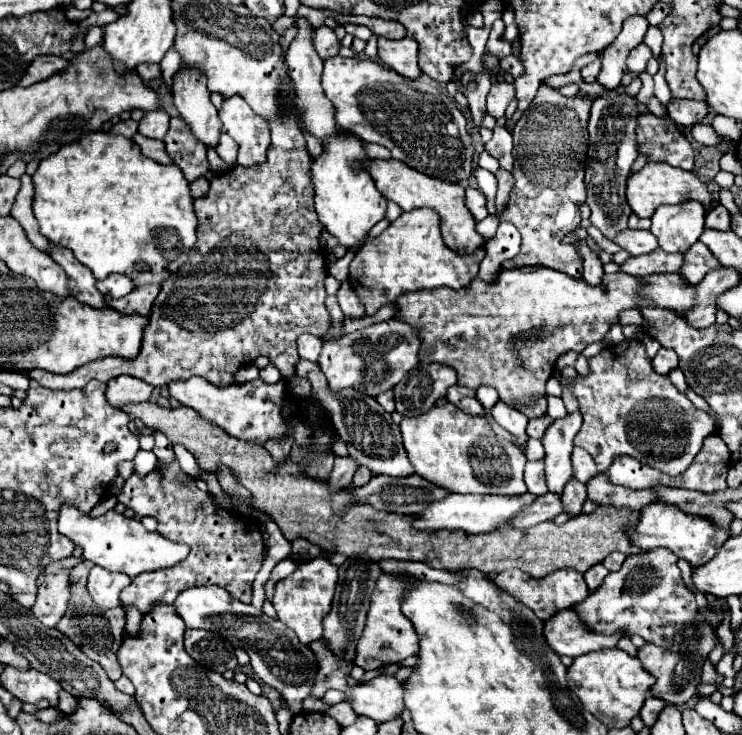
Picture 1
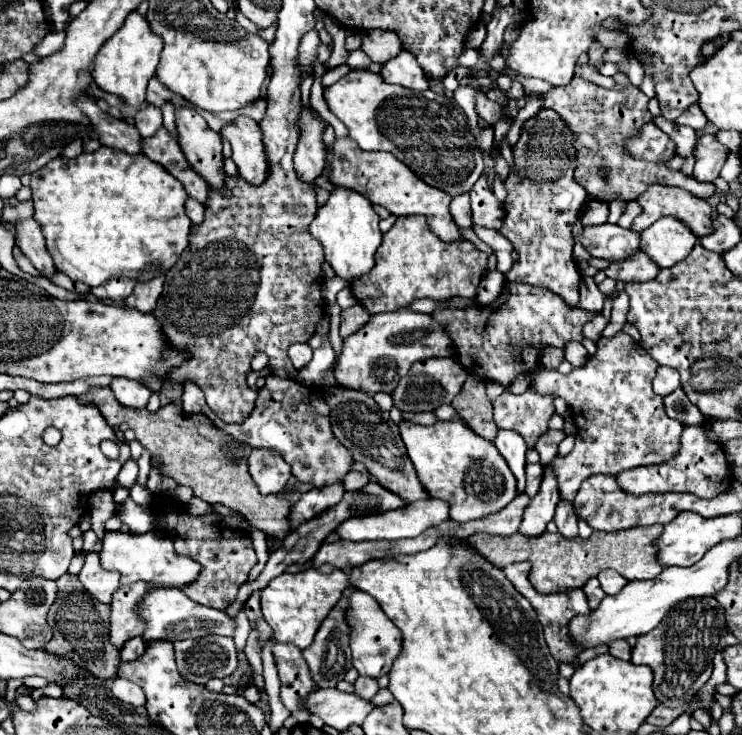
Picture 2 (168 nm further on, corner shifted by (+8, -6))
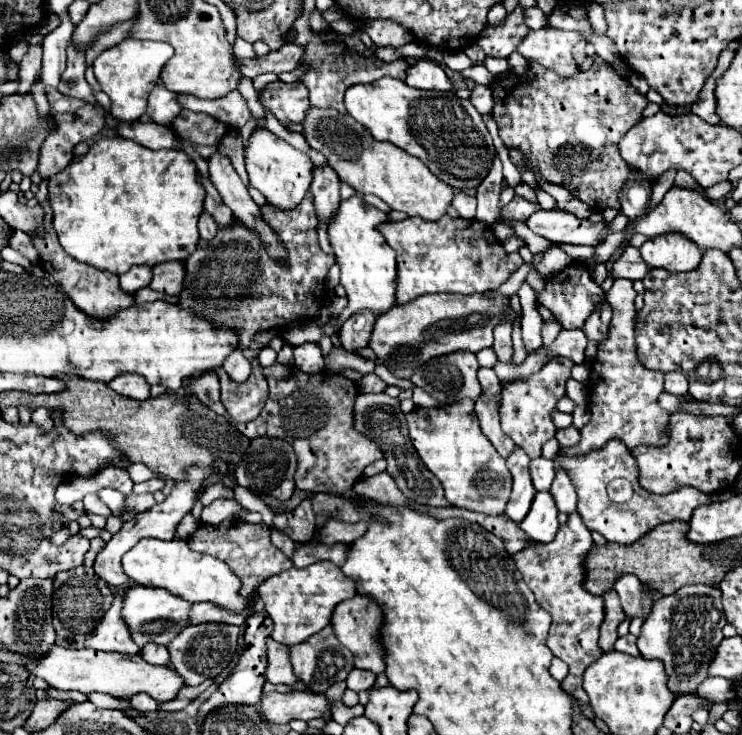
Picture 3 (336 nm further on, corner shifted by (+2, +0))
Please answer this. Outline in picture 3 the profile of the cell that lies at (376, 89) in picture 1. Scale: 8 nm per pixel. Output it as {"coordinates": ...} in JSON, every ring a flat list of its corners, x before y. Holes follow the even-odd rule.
{"coordinates":[[382,77,374,83,360,83,360,85,348,87,344,95,344,105,346,105,346,111,358,123,362,123,376,141,394,143,406,153,418,157,440,181,444,181,446,185,458,191,476,189,478,181,482,181,482,177,486,177,486,173,490,171,492,159,496,155,492,137,482,121,482,115,472,107,470,99,460,99,454,91,442,91,442,93,422,91,422,89,412,89,404,81,398,81,394,77]]}

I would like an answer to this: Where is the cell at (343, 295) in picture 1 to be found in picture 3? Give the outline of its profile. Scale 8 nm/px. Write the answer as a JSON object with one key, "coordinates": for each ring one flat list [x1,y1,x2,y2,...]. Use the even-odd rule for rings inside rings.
{"coordinates":[[364,309,360,313,354,313,340,329,338,337,342,341,342,347,346,351,354,351,360,347,368,345,370,333,372,333,372,325,376,321,376,315,370,309]]}

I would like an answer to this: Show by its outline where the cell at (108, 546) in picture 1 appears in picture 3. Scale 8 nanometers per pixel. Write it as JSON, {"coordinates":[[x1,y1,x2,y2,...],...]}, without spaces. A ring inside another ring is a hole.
{"coordinates":[[142,539,134,549,124,555,124,573,138,585,170,589,170,593,180,593,190,603,212,601,224,609,230,609,232,613,238,613,248,605,248,601,238,595,240,581,228,569,228,565,212,555,192,551,184,539]]}

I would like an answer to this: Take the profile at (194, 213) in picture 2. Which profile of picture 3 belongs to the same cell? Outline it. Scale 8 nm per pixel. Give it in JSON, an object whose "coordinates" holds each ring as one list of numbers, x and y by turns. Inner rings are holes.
{"coordinates":[[202,211,200,221,198,221,198,229,200,229,200,237,202,239,212,239,214,233,218,231,218,225,212,221,212,217,210,217,208,211]]}

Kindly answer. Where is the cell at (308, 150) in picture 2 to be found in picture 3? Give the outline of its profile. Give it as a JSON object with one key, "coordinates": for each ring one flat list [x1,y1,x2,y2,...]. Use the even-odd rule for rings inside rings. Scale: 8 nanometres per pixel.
{"coordinates":[[330,165,312,169,310,191,314,195,314,205,320,221,328,221,334,215,334,209,340,201,340,181]]}

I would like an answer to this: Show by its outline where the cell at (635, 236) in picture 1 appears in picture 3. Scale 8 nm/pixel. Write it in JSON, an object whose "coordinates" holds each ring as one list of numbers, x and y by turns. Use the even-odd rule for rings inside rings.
{"coordinates":[[552,209,534,213,526,225,544,239,552,243,570,243,570,245,600,245,604,237,610,235,608,223,590,223,588,219,578,219,572,213]]}

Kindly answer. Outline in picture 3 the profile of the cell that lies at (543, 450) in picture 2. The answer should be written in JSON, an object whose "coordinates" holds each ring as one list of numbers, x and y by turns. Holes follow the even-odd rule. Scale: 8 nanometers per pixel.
{"coordinates":[[566,427,566,429,558,429,556,431,556,439,562,447,570,447,570,445,576,445,578,443,578,437,580,433,574,429,574,427]]}

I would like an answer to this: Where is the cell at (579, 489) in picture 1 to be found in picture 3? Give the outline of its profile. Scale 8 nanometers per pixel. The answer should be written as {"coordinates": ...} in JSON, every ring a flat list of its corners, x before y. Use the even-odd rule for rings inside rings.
{"coordinates":[[574,511,568,515,568,521,558,529,552,542,528,545,526,549,512,555,516,567,524,575,524,581,536,595,538,605,542,605,552,615,548,647,556,657,560,657,570,667,568,677,562,681,562,689,586,705,582,713,588,719,594,719,594,713,582,689,582,673,592,661,596,661,602,655,602,649,598,647,598,627,602,623,602,597,586,593,586,589,582,589,582,579,584,579,582,561,585,561,591,547,590,531,586,529,582,517]]}

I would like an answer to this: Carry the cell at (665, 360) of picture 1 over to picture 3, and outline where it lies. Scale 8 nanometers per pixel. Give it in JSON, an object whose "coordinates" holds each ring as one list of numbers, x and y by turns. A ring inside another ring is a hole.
{"coordinates":[[670,371,664,375,664,389,672,395,686,395,688,393,688,381,680,371]]}

